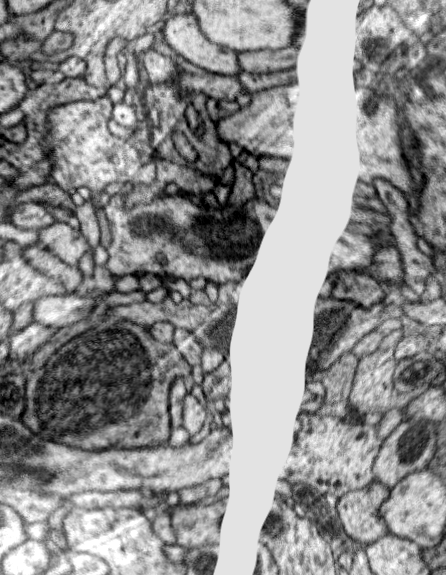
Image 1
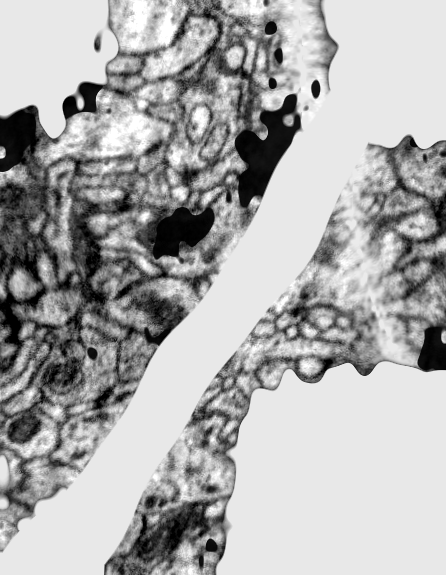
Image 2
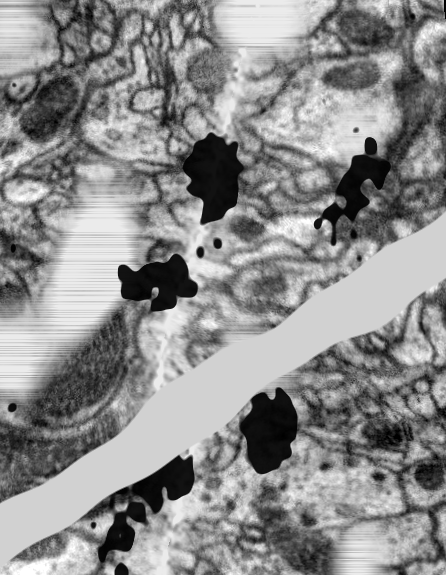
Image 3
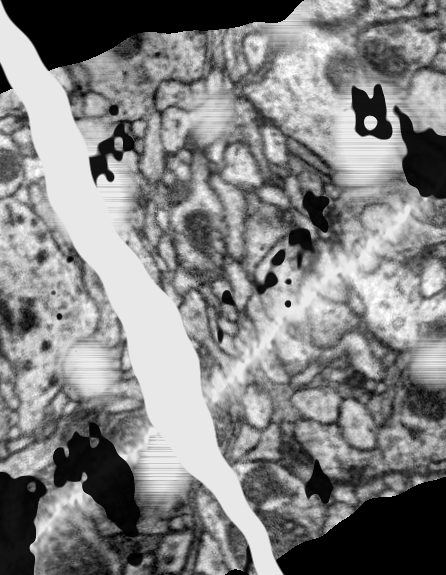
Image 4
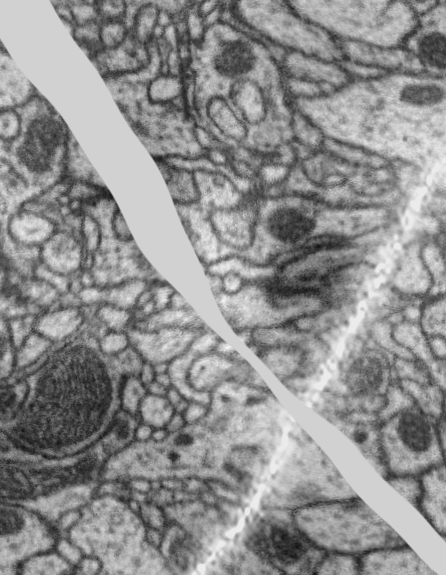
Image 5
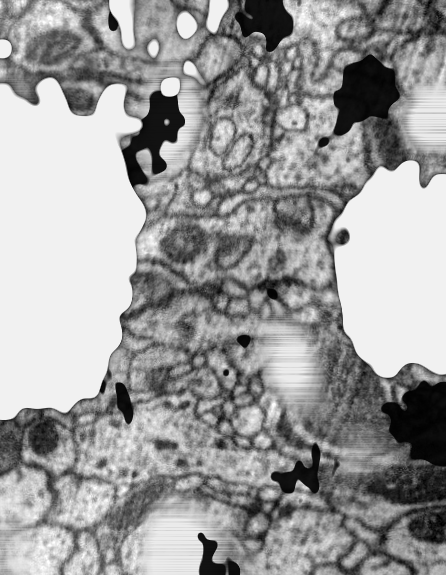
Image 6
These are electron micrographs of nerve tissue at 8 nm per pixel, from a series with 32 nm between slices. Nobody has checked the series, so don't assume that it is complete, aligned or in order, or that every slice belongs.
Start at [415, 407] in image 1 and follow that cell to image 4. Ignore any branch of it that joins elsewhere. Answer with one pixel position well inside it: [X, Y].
[24, 137]

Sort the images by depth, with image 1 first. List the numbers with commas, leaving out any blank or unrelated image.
1, 2, 6, 5, 3, 4

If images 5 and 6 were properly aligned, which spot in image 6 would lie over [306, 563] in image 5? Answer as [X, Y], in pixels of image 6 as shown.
[103, 538]

